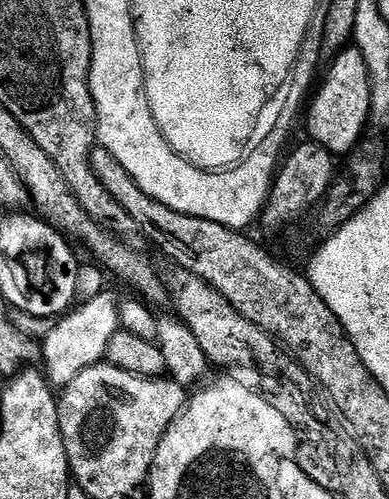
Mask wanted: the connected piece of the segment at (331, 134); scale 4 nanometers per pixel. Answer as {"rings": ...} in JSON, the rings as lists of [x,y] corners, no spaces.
{"rings":[[[349,47],[346,53],[343,52],[338,52],[333,57],[335,59],[330,63],[329,70],[326,71],[325,78],[321,81],[321,86],[318,89],[316,86],[307,105],[309,133],[313,136],[310,138],[316,144],[324,146],[333,155],[338,155],[337,153],[343,152],[344,149],[352,150],[362,140],[361,132],[365,129],[365,123],[367,125],[370,120],[368,69],[356,48]]]}

